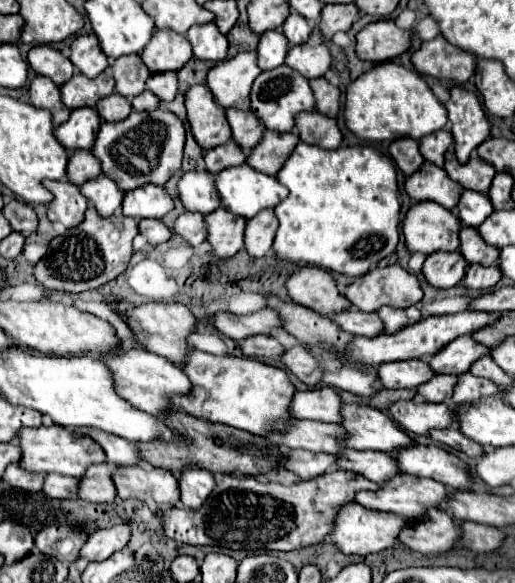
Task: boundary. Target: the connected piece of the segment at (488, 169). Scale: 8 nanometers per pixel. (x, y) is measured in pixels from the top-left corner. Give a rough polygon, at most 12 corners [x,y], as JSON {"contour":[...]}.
{"contour":[[454,147],[446,151],[444,169],[464,189],[488,193],[494,165],[472,157],[460,163]]}

